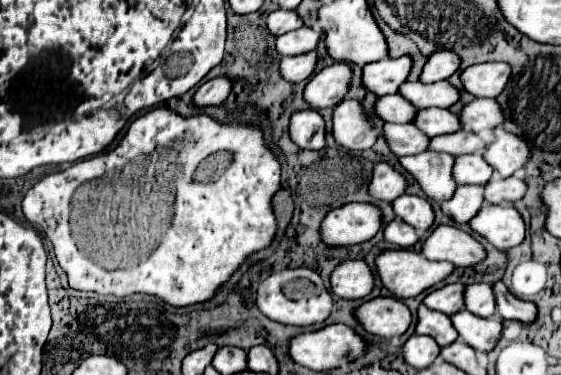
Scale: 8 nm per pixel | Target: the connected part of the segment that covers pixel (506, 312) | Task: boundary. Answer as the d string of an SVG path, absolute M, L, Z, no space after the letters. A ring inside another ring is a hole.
M494 282L494 296L496 296L496 310L506 320L520 320L520 322L532 322L536 318L536 306L532 302L524 302L508 292L504 282Z

